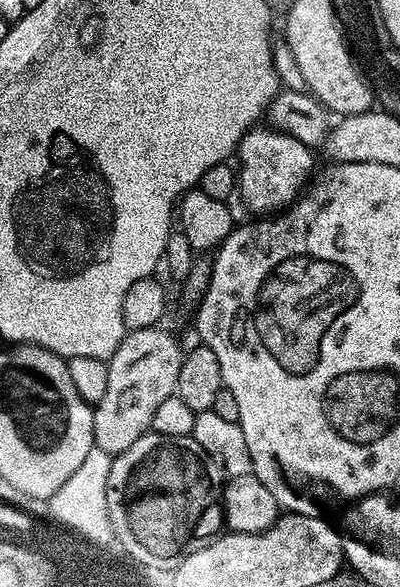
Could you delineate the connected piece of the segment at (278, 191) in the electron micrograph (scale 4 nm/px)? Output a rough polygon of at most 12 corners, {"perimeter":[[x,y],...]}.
{"perimeter":[[268,126],[241,138],[239,199],[288,208],[310,182],[314,152]]}

